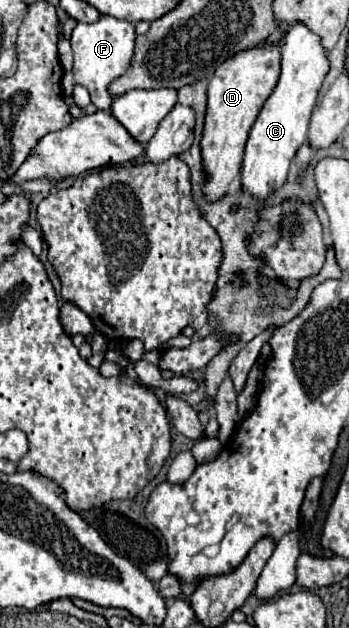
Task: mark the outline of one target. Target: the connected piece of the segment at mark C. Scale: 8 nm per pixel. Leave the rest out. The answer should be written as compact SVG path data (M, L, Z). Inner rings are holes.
M293 24L281 44L281 76L263 104L247 140L245 158L243 158L243 174L241 184L247 192L257 198L267 198L271 190L279 190L287 180L289 162L295 156L297 148L307 140L309 118L317 100L317 92L329 72L327 50L321 44L321 36L317 36L305 24Z

